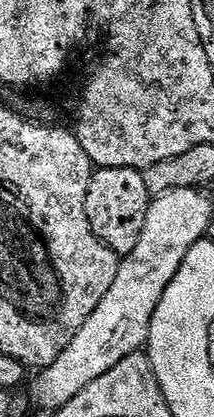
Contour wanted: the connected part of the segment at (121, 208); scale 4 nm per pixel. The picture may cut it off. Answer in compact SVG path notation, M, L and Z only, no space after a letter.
M95 168L85 198L85 214L89 214L89 226L93 226L93 234L97 234L97 238L101 238L109 250L126 258L137 247L141 230L145 230L145 218L149 214L152 199L140 169Z

